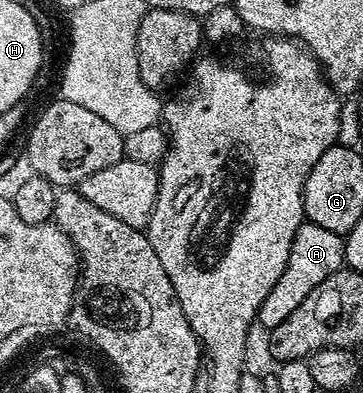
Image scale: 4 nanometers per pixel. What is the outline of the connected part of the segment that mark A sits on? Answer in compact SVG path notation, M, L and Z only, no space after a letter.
M303 221L300 229L296 229L296 237L292 241L284 273L280 273L280 279L276 281L276 285L272 285L268 297L264 297L260 305L257 322L263 323L266 329L280 325L280 321L284 321L284 317L288 317L288 313L292 313L292 309L296 309L296 305L300 305L300 301L304 301L304 297L308 297L308 293L312 293L312 289L320 285L320 281L332 277L332 273L343 270L345 258L343 236L328 229L320 229L320 225L315 223Z

